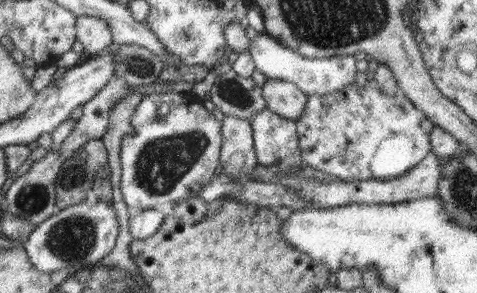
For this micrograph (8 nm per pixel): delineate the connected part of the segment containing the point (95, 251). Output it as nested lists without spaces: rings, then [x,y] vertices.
[[[98,199],[94,204],[78,202],[52,214],[35,225],[24,244],[30,263],[42,273],[52,273],[64,268],[83,268],[108,255],[119,234],[117,214],[113,207]]]

